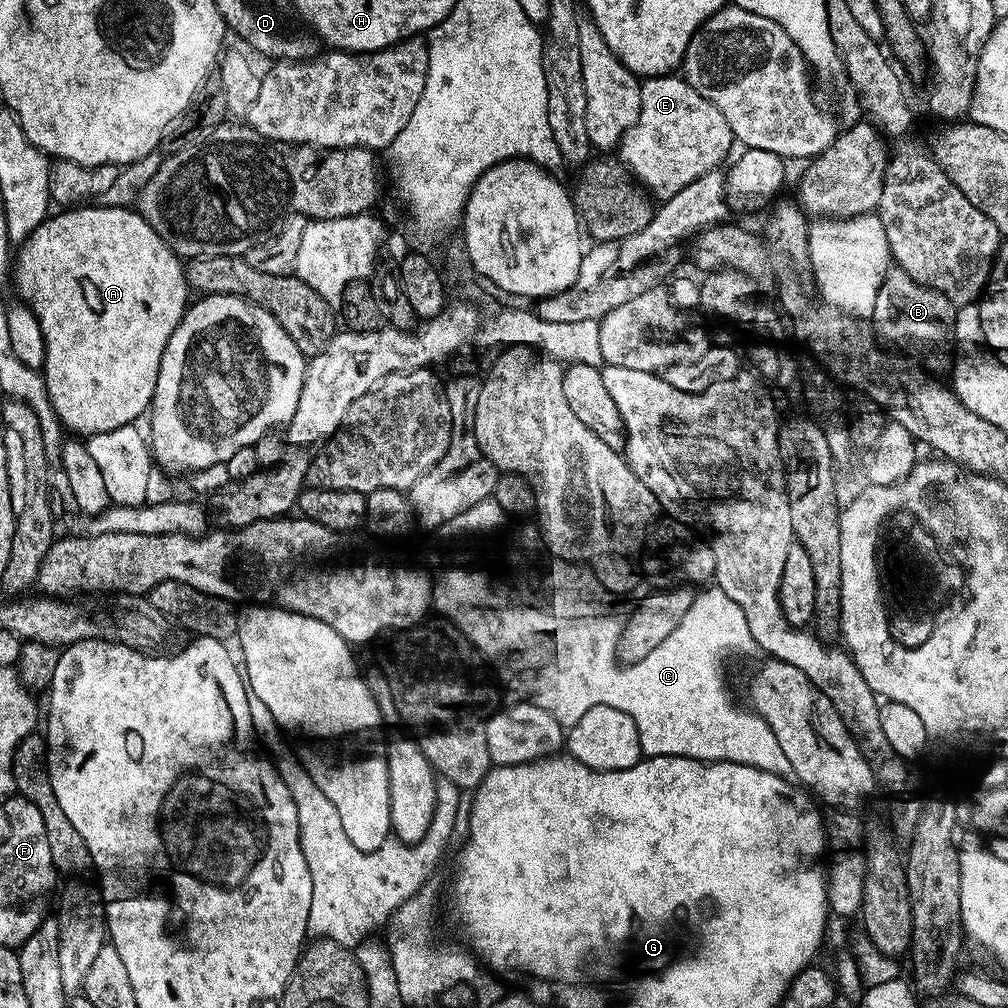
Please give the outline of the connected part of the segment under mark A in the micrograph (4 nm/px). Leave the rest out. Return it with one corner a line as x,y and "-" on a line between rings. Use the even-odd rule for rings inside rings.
72,206
67,210
51,215
37,226
19,245
14,256
14,286
21,301
28,305
41,323
42,336
45,338
45,360
42,375
46,382
48,397
56,416
69,433
80,438
102,434
103,431
114,430
127,424
135,425
140,415
151,409
154,398
154,386
158,386
158,366
162,366
162,354
166,350
166,342
170,342
170,334
178,326
184,316
184,309
190,303
190,289
185,265
181,257
173,252
172,247
164,241
147,222
140,217
139,211
127,208
106,208
103,206

